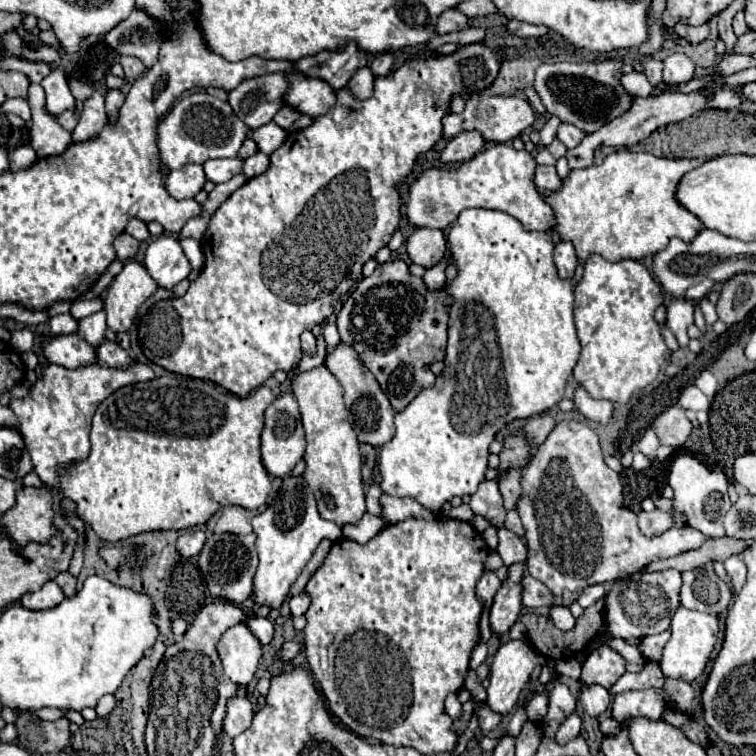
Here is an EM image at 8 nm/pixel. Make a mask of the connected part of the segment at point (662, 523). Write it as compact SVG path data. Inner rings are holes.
M655 508L653 512L641 512L639 514L639 528L641 528L643 534L657 536L657 534L673 528L673 520L667 512Z

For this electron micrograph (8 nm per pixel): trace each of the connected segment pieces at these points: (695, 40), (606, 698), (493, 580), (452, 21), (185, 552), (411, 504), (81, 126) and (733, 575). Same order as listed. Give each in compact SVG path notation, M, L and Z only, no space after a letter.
M677 22L675 24L675 30L677 30L677 34L683 40L687 40L691 44L699 44L699 42L703 42L709 36L709 24L707 22L705 24L699 24L699 26L687 26L687 24Z
M581 684L579 698L585 706L585 712L591 716L601 716L611 704L609 690L599 686L599 684Z
M485 572L477 584L477 596L483 600L483 604L489 608L493 604L493 596L499 590L501 580L497 578L495 572Z
M447 10L445 14L441 14L439 22L437 22L437 34L447 34L447 32L457 32L457 30L463 30L463 28L469 28L471 22L469 18L459 12L459 10Z
M193 530L193 532L187 532L187 534L179 536L177 550L183 558L193 558L201 552L203 544L205 544L205 534L201 530Z
M381 496L379 498L379 504L381 504L381 520L387 524L387 522L401 522L409 516L415 516L415 518L425 518L425 520L431 520L435 518L425 506L421 506L415 498L393 498L393 496Z
M95 90L85 102L83 102L83 112L79 118L79 124L73 130L73 142L83 142L85 138L91 138L105 126L107 112L105 112L105 98L99 90Z
M729 556L723 564L725 564L725 570L727 570L727 576L731 578L733 588L739 592L743 588L743 584L745 584L745 576L747 576L745 562L739 556Z

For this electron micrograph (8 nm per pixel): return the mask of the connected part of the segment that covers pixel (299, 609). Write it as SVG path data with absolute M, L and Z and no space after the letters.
M305 592L299 594L299 596L293 596L289 600L289 606L291 606L293 616L303 616L307 612L307 608L309 608L309 596Z

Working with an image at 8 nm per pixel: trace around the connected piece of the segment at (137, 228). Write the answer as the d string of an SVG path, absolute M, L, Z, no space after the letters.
M133 218L129 224L127 224L127 230L125 230L127 234L131 234L133 238L137 238L139 242L143 242L143 240L147 240L151 234L149 234L149 230L147 230L147 224L145 222L141 222L141 220L137 220L137 218Z

